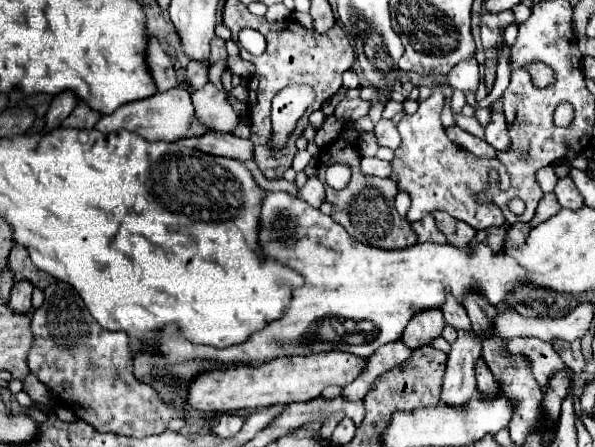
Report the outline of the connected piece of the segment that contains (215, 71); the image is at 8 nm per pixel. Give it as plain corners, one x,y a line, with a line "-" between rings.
218,60
209,68
209,82
216,86
219,90
223,90
220,77
226,68
227,60

